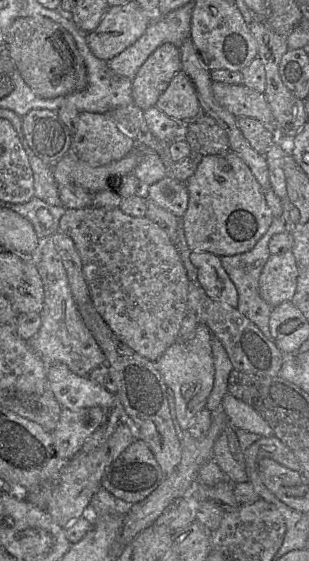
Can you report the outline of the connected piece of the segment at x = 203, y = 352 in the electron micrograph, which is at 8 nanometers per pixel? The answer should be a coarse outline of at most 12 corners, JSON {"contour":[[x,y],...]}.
{"contour":[[199,324],[154,362],[183,431],[215,379],[212,333]]}

